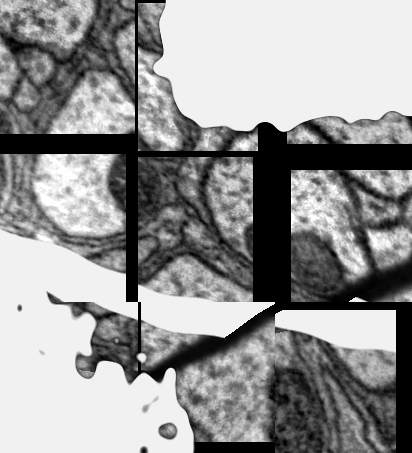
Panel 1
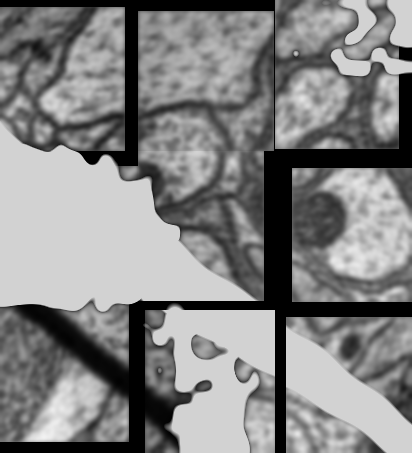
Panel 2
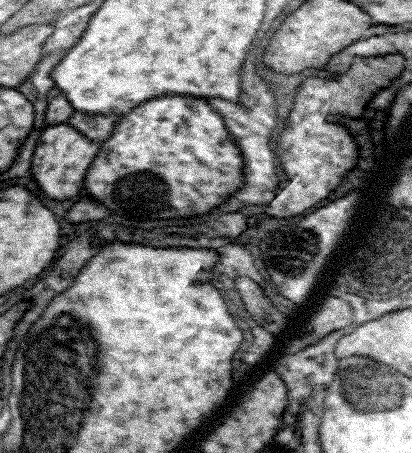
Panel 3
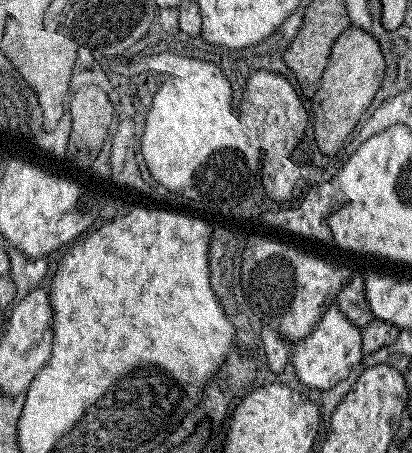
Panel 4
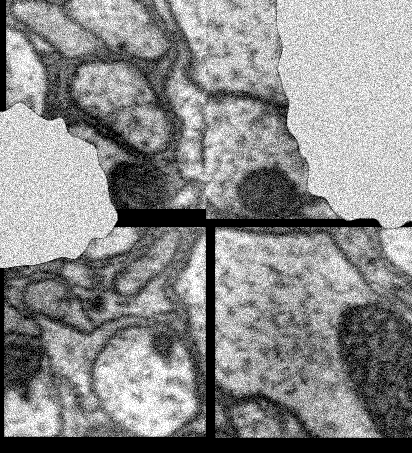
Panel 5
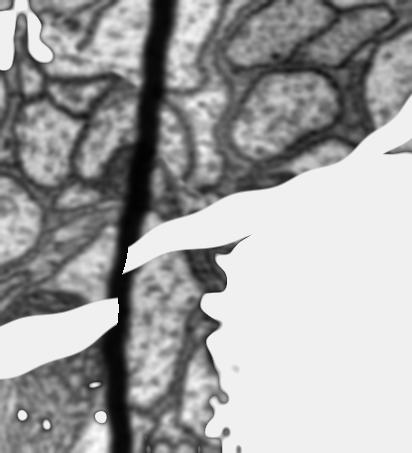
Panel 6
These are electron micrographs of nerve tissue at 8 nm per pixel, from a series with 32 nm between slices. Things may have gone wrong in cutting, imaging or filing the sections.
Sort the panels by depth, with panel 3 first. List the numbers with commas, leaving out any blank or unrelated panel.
3, 4, 1, 5, 6, 2

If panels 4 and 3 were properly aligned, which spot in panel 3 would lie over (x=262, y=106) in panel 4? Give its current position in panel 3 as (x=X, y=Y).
(x=330, y=161)

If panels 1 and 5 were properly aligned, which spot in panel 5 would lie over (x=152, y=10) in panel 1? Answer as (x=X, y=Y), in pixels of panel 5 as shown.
(x=102, y=25)

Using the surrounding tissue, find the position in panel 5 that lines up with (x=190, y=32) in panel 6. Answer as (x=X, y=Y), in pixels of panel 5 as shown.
(x=196, y=25)

